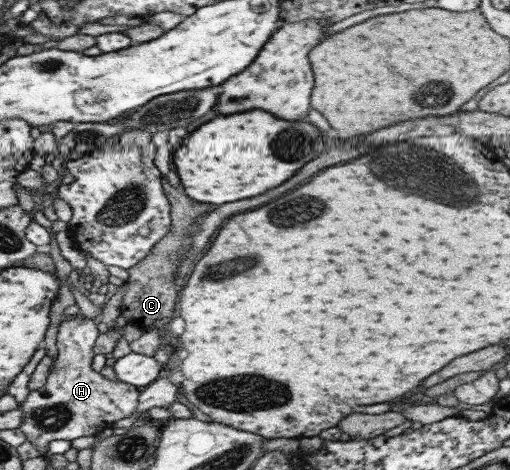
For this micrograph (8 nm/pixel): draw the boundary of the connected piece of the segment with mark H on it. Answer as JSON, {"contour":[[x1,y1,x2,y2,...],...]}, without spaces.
{"contour":[[78,311,76,313,78,316,59,324,56,339,58,352,44,386,29,391,25,400,17,404,17,409,23,411,23,422,18,429,27,441,35,445,40,454,47,454,47,444,53,440,72,441,79,436,94,436,101,430,111,427,114,421,131,416,137,406,139,388,121,382,112,382,91,369,91,359,95,355,92,349,99,338,99,332,92,320,84,318]]}

